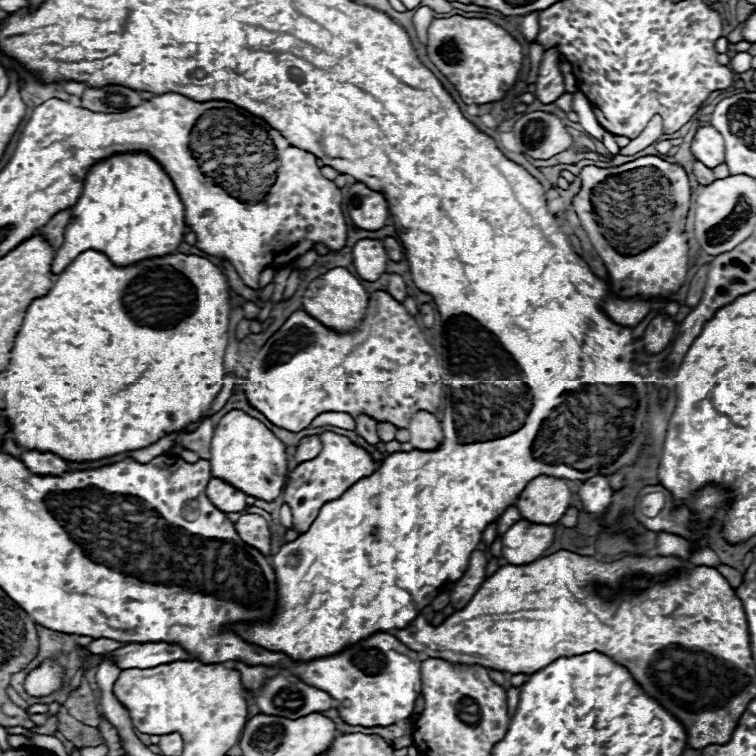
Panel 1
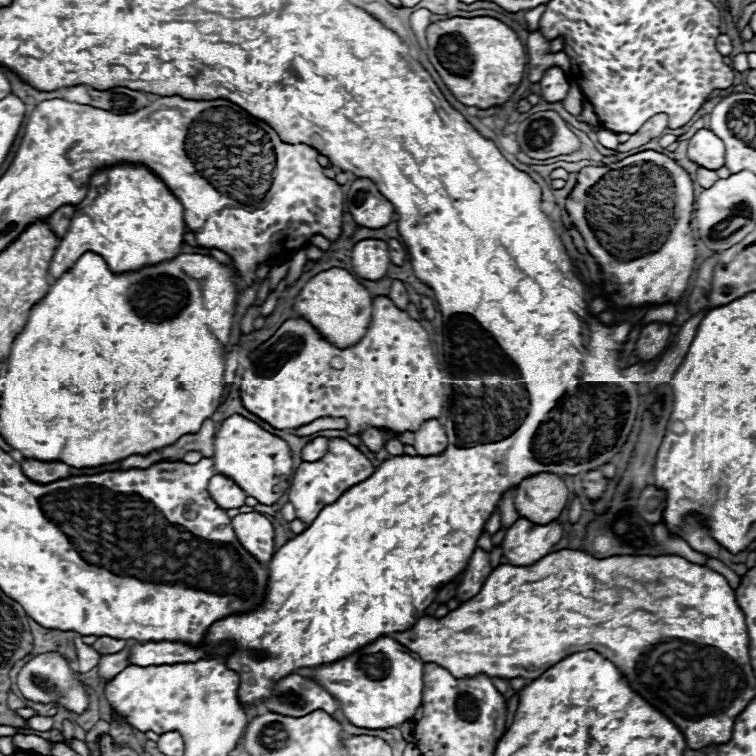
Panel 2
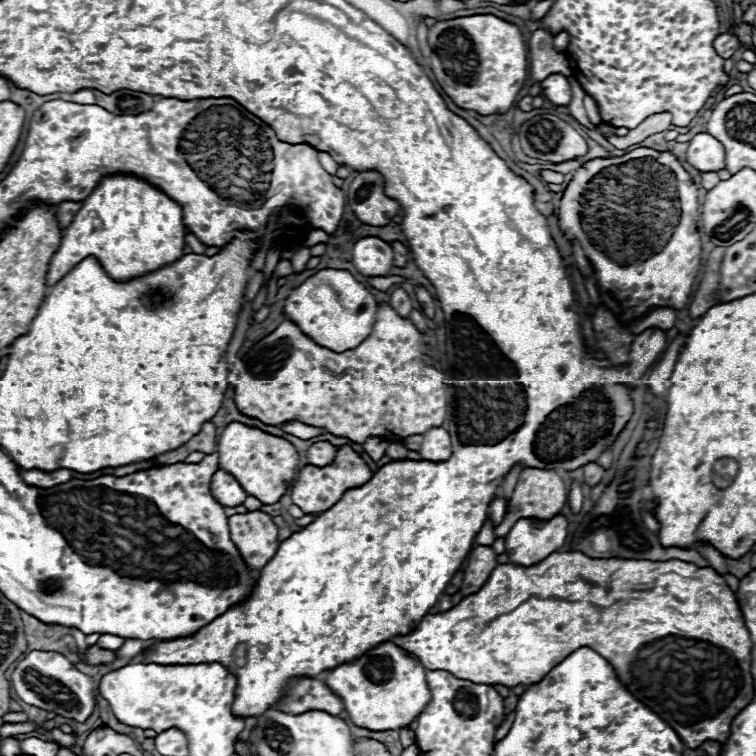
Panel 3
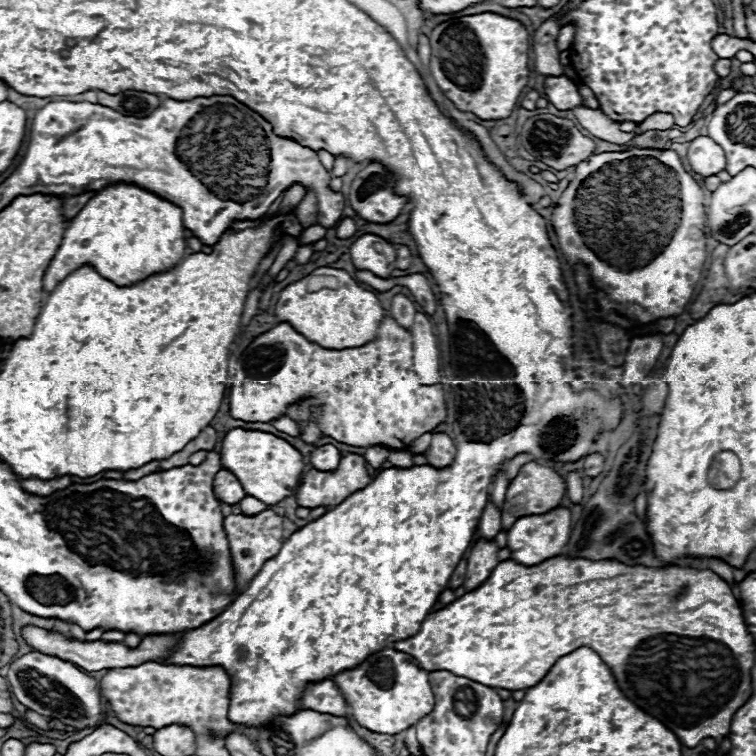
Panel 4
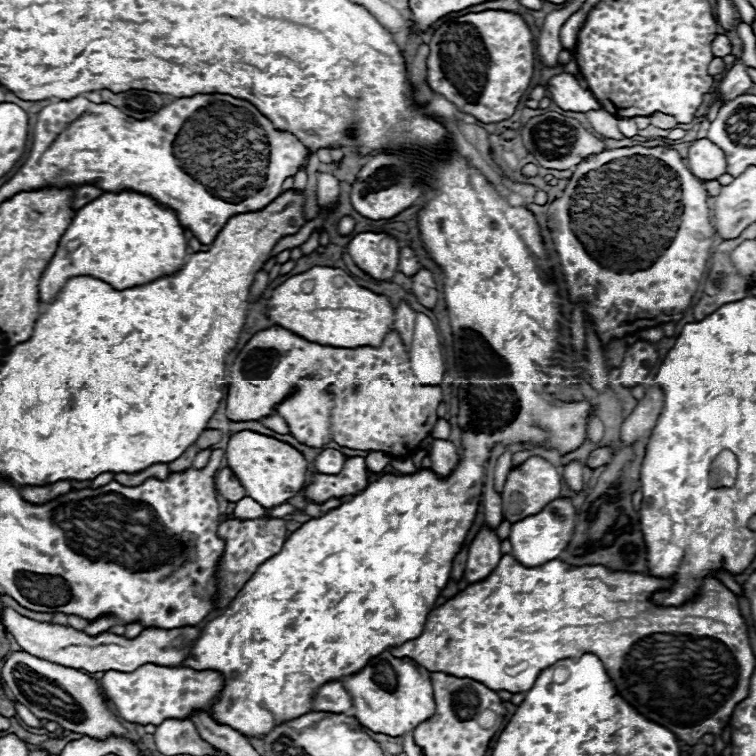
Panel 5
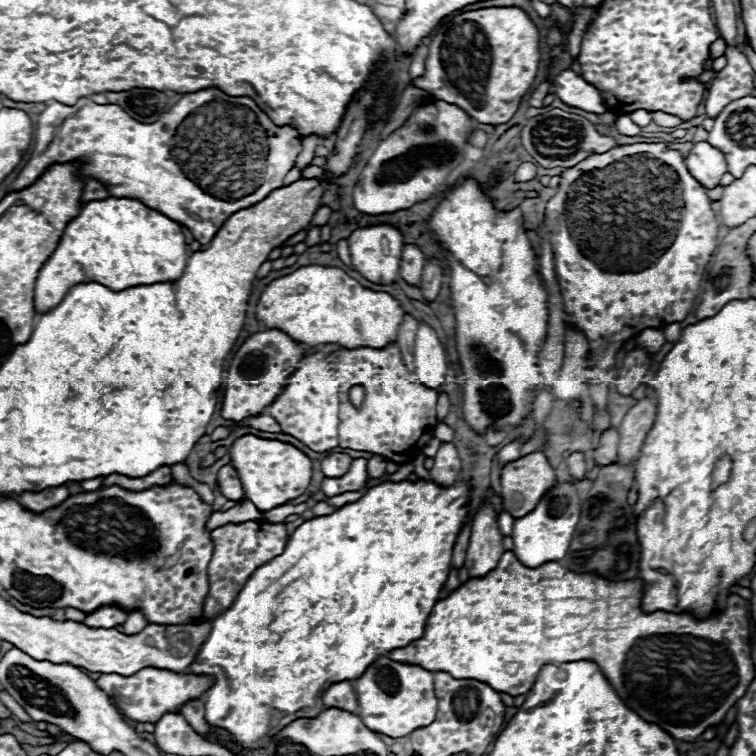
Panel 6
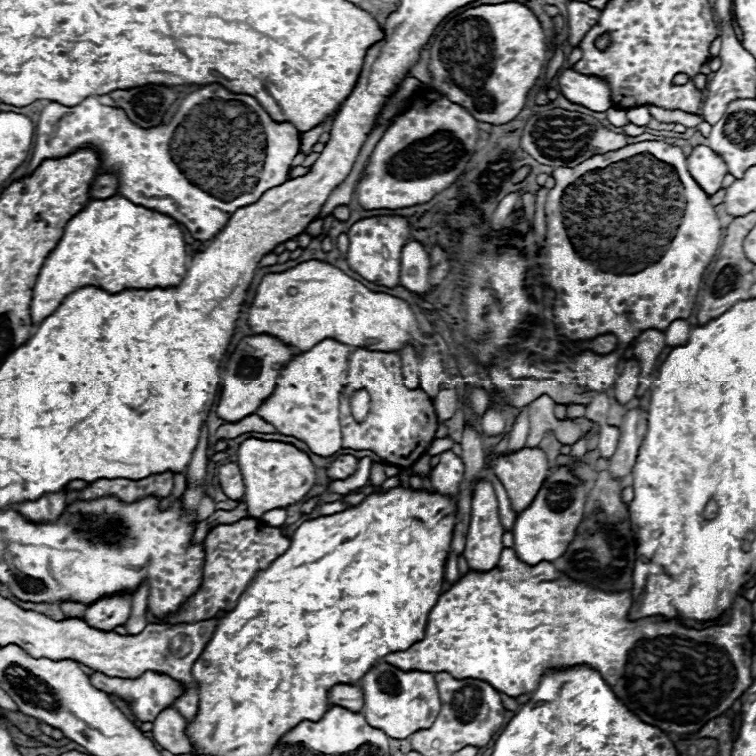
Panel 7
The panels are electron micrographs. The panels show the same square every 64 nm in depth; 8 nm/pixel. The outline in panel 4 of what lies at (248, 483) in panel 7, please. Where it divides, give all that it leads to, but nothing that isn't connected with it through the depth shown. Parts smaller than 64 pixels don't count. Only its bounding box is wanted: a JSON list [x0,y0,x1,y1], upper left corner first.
[220,428,304,506]

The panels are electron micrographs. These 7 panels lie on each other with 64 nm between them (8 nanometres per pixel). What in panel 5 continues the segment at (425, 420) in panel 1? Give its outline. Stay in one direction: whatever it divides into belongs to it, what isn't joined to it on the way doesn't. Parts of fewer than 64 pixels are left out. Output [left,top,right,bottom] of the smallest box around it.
[430,438,458,476]

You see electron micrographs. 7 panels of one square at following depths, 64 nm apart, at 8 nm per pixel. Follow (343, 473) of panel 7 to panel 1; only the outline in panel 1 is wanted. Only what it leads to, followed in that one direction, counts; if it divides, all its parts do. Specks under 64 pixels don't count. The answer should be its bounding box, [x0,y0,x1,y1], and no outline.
[294,436,322,464]

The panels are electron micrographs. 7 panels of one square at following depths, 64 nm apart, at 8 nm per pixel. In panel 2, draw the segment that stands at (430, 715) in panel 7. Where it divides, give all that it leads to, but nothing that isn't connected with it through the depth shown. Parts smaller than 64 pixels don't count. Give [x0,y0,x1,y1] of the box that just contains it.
[302,636,424,730]

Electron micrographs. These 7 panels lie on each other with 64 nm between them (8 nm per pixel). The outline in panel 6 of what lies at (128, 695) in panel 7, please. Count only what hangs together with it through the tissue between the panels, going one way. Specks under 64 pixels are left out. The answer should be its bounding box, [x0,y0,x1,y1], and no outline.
[96,668,214,724]

